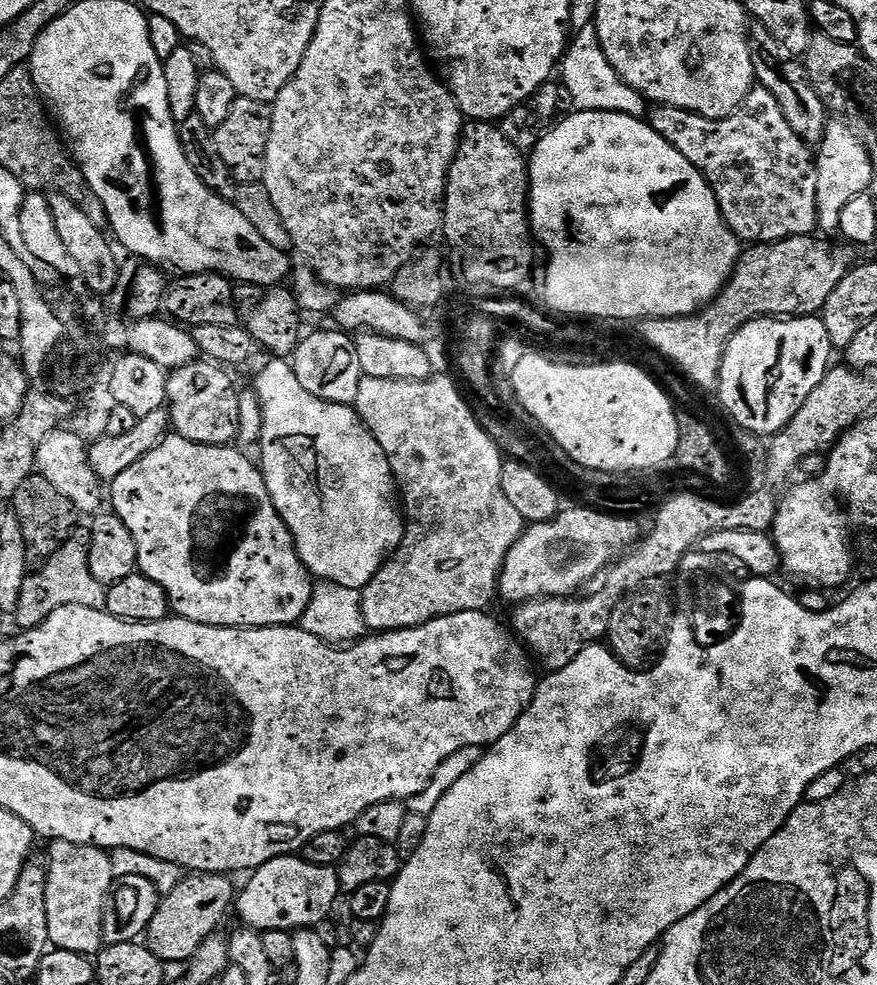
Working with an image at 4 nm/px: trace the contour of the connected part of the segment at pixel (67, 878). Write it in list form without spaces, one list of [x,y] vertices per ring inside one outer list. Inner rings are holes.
[[[68,850],[65,856],[56,856],[48,864],[48,873],[42,877],[44,885],[45,924],[47,943],[62,952],[92,954],[98,948],[98,929],[102,915],[100,884],[88,873],[79,851]]]

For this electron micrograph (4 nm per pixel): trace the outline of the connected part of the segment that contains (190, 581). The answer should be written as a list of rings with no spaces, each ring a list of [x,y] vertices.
[[[175,434],[165,435],[164,441],[154,446],[154,450],[146,454],[146,458],[138,458],[138,462],[130,466],[130,470],[122,470],[122,474],[118,474],[118,478],[111,481],[112,508],[120,519],[117,521],[127,530],[130,538],[134,538],[139,575],[153,580],[162,588],[169,609],[179,619],[215,628],[282,628],[295,625],[304,617],[306,606],[312,600],[313,577],[300,563],[300,557],[296,555],[287,531],[276,532],[277,514],[272,508],[272,503],[268,501],[268,491],[264,489],[264,477],[260,475],[259,467],[253,461],[251,464],[242,453],[235,452],[234,449],[235,447],[219,444],[195,444]]]

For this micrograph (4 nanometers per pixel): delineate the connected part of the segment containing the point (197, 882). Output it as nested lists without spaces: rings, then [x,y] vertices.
[[[201,872],[185,875],[170,894],[156,905],[154,918],[150,918],[146,933],[146,948],[161,962],[180,960],[187,962],[213,935],[234,904],[234,888],[227,875],[218,872]]]

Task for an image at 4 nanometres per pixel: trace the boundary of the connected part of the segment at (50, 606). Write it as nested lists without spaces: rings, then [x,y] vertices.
[[[72,542],[65,543],[37,568],[40,569],[36,573],[33,571],[28,574],[21,586],[14,617],[17,629],[37,628],[47,616],[54,614],[54,610],[73,608],[75,604],[88,606],[95,601],[92,599],[95,598],[98,588],[92,579],[92,573],[86,567],[86,552],[83,547],[75,548]]]

